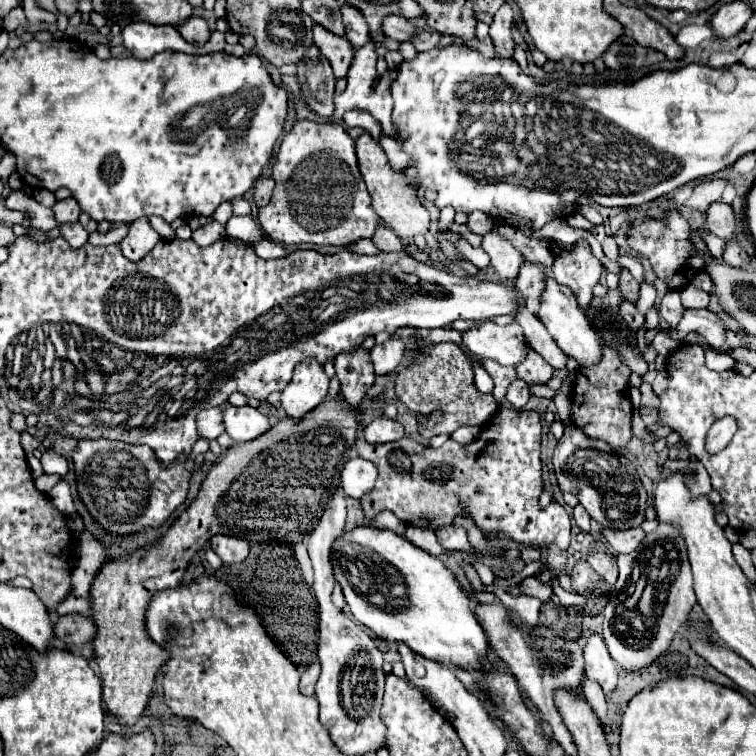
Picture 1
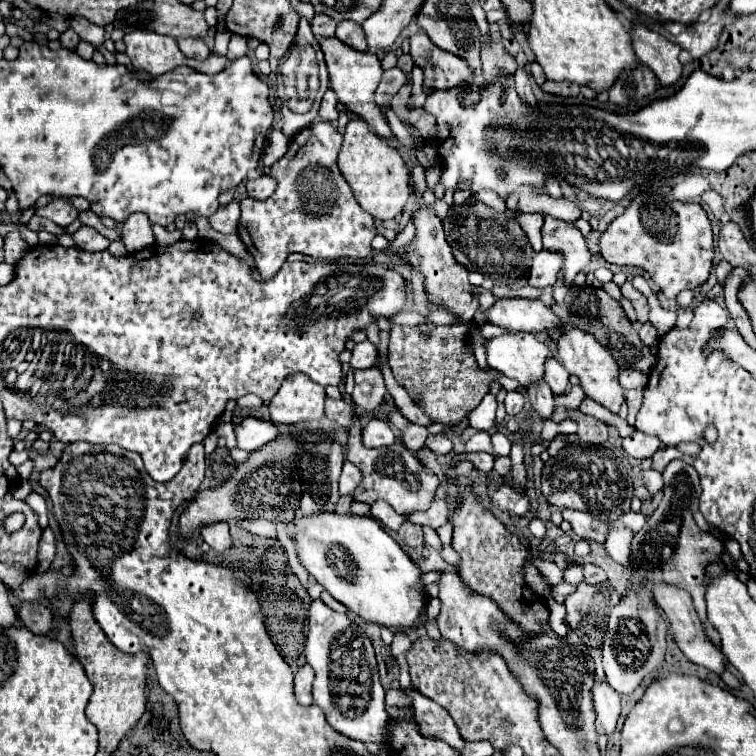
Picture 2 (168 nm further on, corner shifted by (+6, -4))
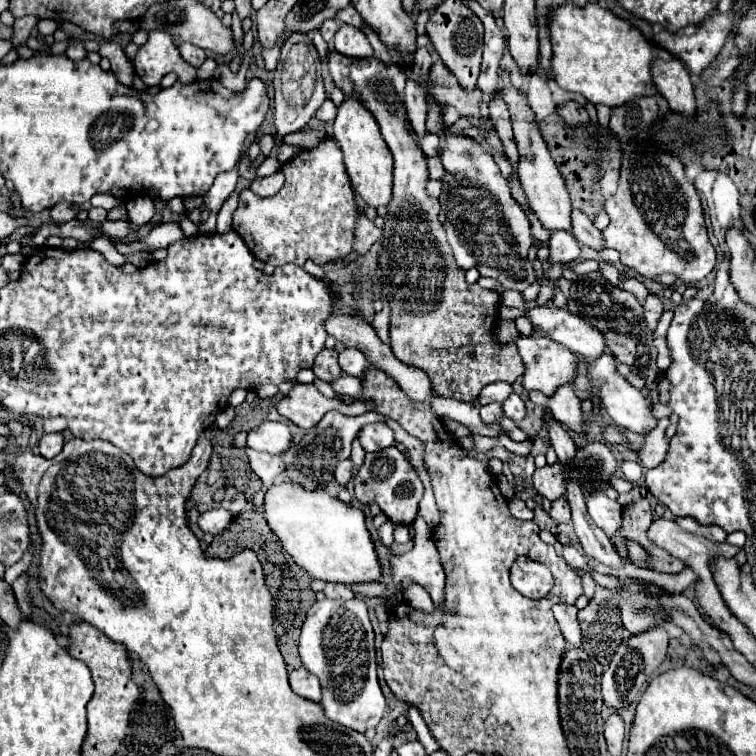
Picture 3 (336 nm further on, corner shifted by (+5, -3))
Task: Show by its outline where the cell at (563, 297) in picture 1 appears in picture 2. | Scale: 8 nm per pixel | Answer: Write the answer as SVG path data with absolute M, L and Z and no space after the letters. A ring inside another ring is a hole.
M563 322L561 334L557 338L557 358L569 374L575 374L579 378L581 388L585 390L585 394L589 398L593 398L595 402L599 402L601 406L605 406L613 414L619 412L619 406L625 400L625 394L623 394L623 388L619 386L619 380L617 380L617 376L619 376L617 362L613 360L609 350L605 350L591 334L581 332L579 328L573 328L567 322Z

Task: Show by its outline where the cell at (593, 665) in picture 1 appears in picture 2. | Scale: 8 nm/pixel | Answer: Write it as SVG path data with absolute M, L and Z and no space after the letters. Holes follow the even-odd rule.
M595 676L595 684L593 684L593 690L591 690L591 696L593 696L595 712L597 712L597 720L595 720L597 732L607 734L607 736L613 734L617 718L619 718L619 712L621 712L619 694L605 682L605 678Z

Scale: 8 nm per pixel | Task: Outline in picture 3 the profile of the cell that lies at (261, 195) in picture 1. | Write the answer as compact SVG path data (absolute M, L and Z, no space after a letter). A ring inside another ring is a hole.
M276 171L276 173L268 175L268 177L256 177L252 181L250 189L260 197L272 197L282 189L282 185L284 185L284 173Z

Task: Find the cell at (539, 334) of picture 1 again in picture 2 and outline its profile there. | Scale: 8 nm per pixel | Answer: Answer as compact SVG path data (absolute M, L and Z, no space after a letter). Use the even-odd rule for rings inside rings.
M549 356L549 362L545 362L545 382L555 394L563 394L567 390L569 372L553 356Z

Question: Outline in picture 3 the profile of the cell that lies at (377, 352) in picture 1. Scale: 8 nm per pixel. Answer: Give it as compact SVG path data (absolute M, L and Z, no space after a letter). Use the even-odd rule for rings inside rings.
M344 349L340 355L338 355L338 365L340 369L346 373L346 375L352 375L352 377L360 377L366 367L368 367L368 361L364 357L364 353L360 349Z

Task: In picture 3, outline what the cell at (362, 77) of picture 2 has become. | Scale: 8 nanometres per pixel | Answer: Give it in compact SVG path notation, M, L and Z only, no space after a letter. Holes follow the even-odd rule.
M332 51L328 57L328 71L334 83L342 89L346 97L358 97L362 105L376 117L382 137L386 139L392 155L394 155L394 185L392 185L392 201L388 205L388 215L382 227L382 249L378 251L378 267L380 267L380 297L390 305L390 343L394 355L416 369L422 369L432 383L434 393L458 401L474 401L478 399L482 387L506 381L514 383L522 373L522 359L518 357L518 349L514 345L500 345L494 337L494 327L498 323L498 303L500 295L492 289L482 289L480 285L468 285L464 279L464 269L460 269L454 261L452 249L446 239L446 231L438 219L440 201L432 199L426 193L428 183L428 163L422 153L420 143L408 131L408 115L404 107L402 95L396 95L386 65L376 57L352 59L342 57Z

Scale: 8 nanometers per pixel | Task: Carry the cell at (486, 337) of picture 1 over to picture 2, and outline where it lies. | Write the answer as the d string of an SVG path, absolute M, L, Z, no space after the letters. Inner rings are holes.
M509 332L485 340L485 354L487 354L487 364L491 368L501 370L505 376L519 380L525 388L529 382L537 382L543 378L543 362L547 356L551 356L547 344L543 344L533 334L527 332Z

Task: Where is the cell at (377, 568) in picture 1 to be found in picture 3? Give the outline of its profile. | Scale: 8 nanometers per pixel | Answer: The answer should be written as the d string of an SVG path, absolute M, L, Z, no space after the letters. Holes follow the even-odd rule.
M292 481L276 483L264 495L264 515L284 551L314 579L350 585L380 577L380 563L366 529L364 513L328 495L324 489L310 491Z

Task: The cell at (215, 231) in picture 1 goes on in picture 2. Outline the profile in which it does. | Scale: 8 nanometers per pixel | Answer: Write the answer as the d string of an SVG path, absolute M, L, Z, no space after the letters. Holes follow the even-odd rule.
M231 202L229 206L219 208L215 212L215 216L209 218L209 224L213 226L213 230L217 230L221 234L235 234L239 216L241 216L240 202Z

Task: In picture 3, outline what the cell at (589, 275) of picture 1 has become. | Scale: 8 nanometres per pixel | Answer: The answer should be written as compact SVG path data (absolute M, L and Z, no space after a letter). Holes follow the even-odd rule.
M500 69L500 77L502 77L502 99L506 101L508 109L510 109L510 117L512 117L512 125L514 125L514 139L518 143L518 151L520 151L520 165L518 165L518 175L522 181L522 187L526 191L528 197L528 205L530 209L536 213L536 217L542 221L542 225L550 231L570 231L572 223L570 223L570 197L564 185L564 179L556 167L556 163L550 157L550 151L538 131L538 125L534 121L534 113L526 103L526 97L520 89L516 89L510 83L510 75L508 71Z

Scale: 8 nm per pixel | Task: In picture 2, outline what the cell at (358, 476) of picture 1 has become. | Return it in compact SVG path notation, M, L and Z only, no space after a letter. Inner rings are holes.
M349 460L343 462L343 472L339 478L339 492L341 494L353 494L353 490L361 484L361 470L353 466Z

